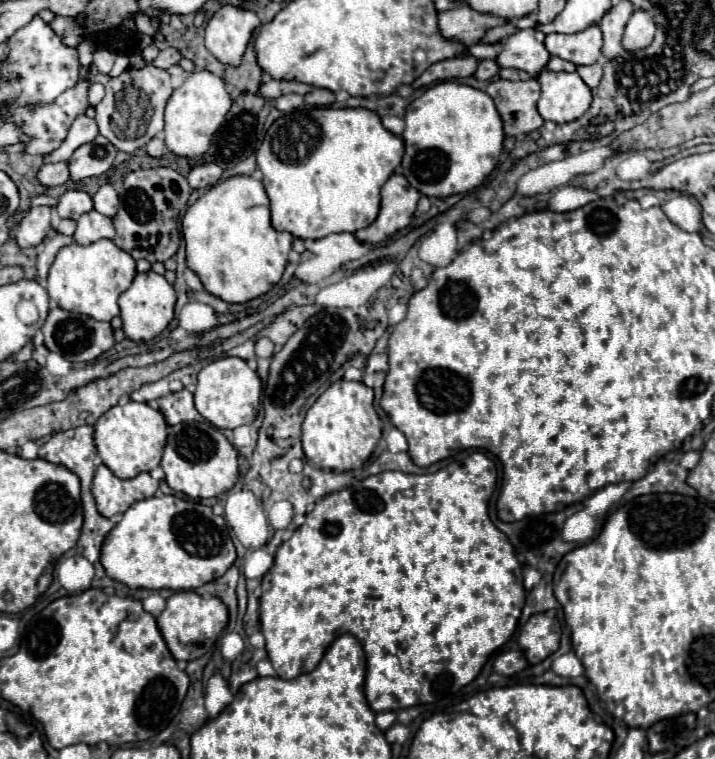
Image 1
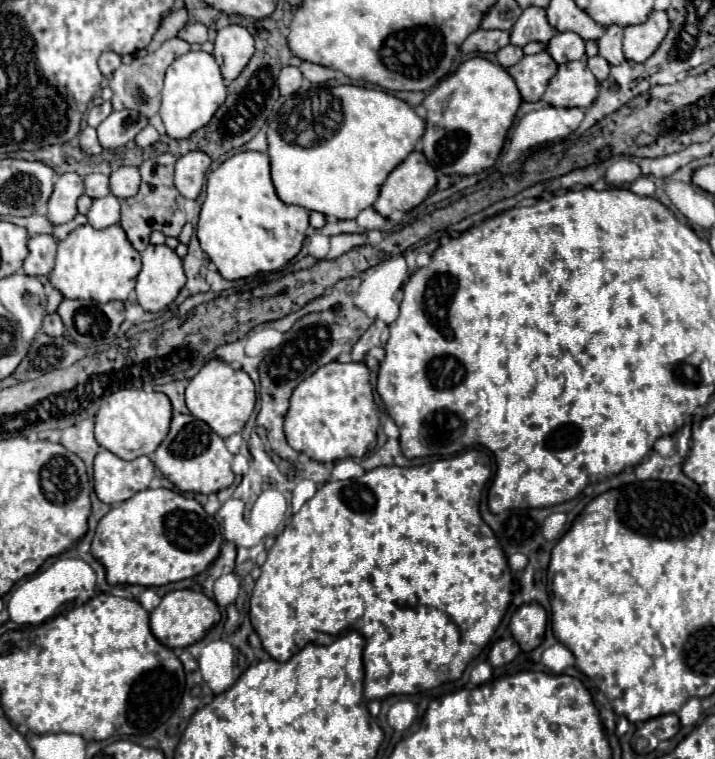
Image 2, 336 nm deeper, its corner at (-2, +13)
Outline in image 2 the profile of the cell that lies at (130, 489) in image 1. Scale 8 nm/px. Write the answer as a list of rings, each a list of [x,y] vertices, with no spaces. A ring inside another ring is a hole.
[[[102,449],[94,459],[94,491],[100,501],[114,505],[130,499],[136,491],[150,485],[154,463],[148,457],[122,461],[114,453]]]

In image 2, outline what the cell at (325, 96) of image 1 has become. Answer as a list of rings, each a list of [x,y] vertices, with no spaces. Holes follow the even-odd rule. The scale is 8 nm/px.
[[[302,61],[300,71],[312,83],[326,83],[326,81],[330,81],[334,77],[334,71],[332,69],[322,67],[322,65],[316,65],[316,63],[308,63],[308,61]]]

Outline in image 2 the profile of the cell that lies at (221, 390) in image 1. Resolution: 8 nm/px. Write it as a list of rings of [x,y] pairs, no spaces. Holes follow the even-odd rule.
[[[210,359],[188,383],[186,405],[194,417],[206,421],[220,437],[226,439],[232,433],[240,433],[244,429],[256,405],[256,389],[246,371],[234,369],[222,359]]]

